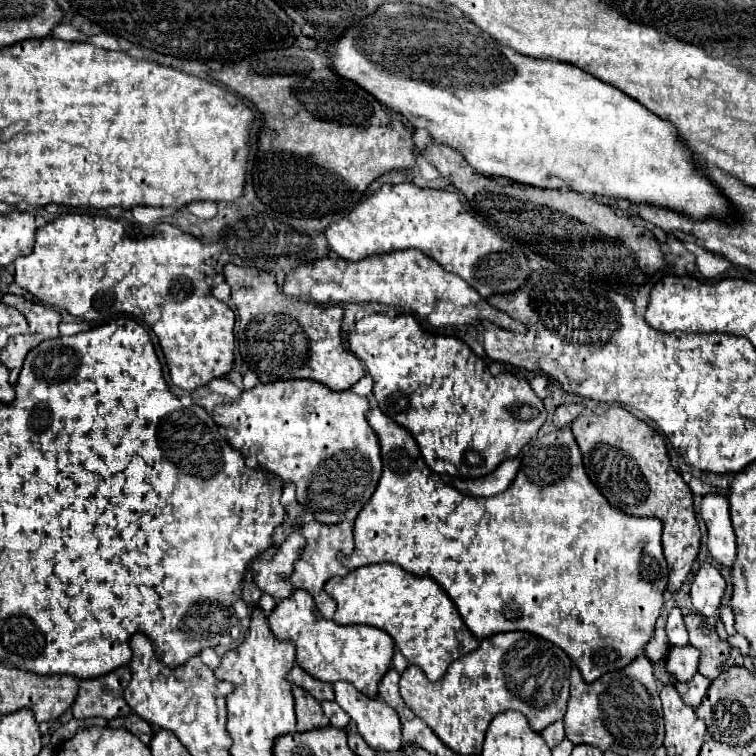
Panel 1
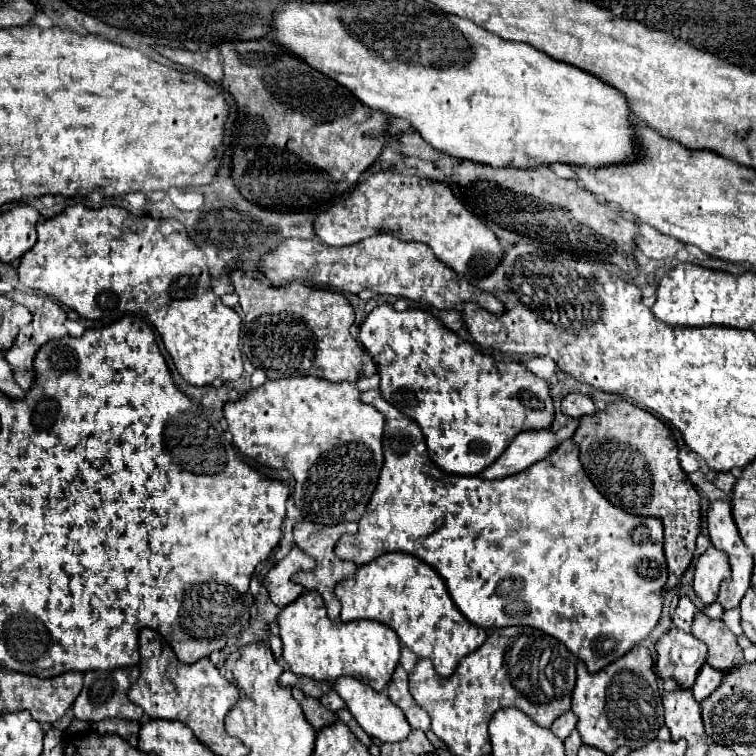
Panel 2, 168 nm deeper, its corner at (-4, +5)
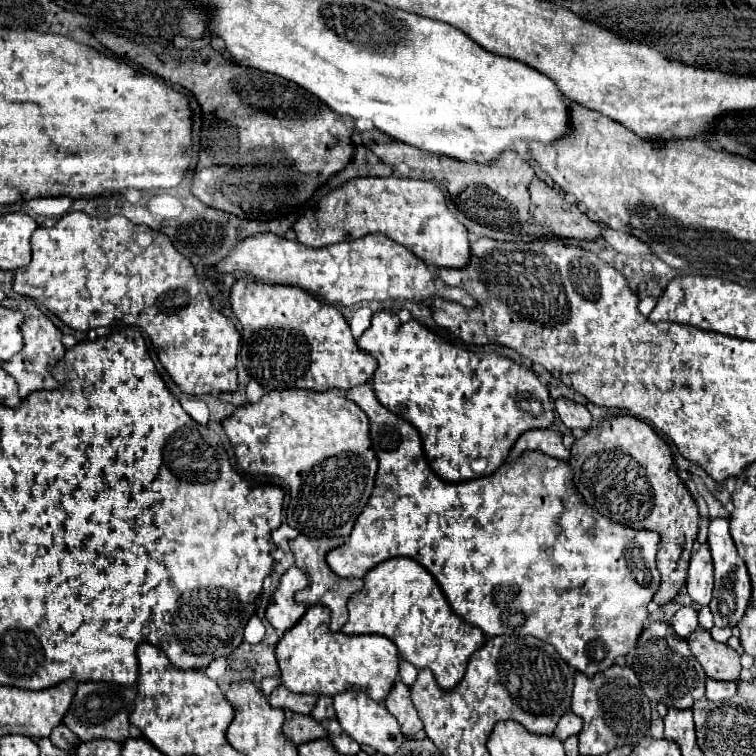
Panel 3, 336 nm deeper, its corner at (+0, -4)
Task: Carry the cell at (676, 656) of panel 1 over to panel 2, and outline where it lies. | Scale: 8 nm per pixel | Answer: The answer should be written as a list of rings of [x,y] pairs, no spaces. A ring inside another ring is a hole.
[[[671,627],[657,641],[659,659],[655,663],[655,673],[663,679],[677,679],[683,687],[691,687],[697,671],[707,659],[707,647],[703,641],[695,639],[677,627]]]

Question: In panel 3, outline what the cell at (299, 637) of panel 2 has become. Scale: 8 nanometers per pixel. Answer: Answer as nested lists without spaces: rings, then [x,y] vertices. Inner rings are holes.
[[[319,604],[309,606],[305,618],[285,632],[285,636],[275,646],[275,656],[285,688],[291,692],[307,692],[317,696],[335,696],[343,692],[343,684],[355,684],[363,686],[363,692],[373,700],[383,702],[399,672],[399,652],[389,638],[377,634],[347,636],[343,632],[331,632],[327,610]]]

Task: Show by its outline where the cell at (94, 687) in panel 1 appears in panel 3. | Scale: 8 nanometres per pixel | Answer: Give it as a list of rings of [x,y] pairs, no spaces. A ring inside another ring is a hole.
[[[81,682],[77,686],[77,692],[75,692],[69,712],[63,718],[63,724],[81,742],[99,740],[99,738],[125,742],[127,738],[139,738],[141,730],[129,722],[135,698],[137,698],[135,686],[119,686],[119,684],[107,684],[107,682]]]

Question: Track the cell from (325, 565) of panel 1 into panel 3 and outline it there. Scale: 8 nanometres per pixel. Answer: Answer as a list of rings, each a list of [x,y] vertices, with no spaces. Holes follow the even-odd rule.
[[[297,536],[295,540],[291,540],[291,550],[295,554],[297,560],[297,568],[301,568],[305,572],[305,576],[309,578],[309,586],[301,592],[295,594],[297,602],[305,602],[307,606],[311,604],[321,604],[327,606],[331,610],[331,630],[339,632],[341,626],[347,622],[347,602],[353,594],[357,594],[363,588],[363,580],[341,580],[337,578],[327,562],[325,556],[329,550],[337,548],[343,544],[343,538],[309,538],[309,536]],[[337,586],[339,586],[339,594],[337,594]]]

